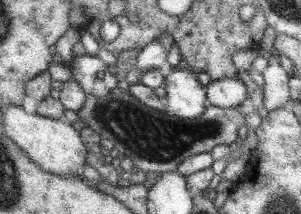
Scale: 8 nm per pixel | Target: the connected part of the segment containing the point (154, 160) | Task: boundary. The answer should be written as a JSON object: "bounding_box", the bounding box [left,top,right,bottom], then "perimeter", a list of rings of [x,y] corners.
{"bounding_box":[78,86,246,174],"perimeter":[[[118,86],[102,98],[87,95],[78,117],[86,127],[114,143],[114,154],[118,158],[132,159],[134,171],[156,174],[177,172],[178,166],[186,158],[202,152],[210,153],[220,144],[230,145],[238,138],[238,130],[246,125],[245,115],[237,108],[234,109],[234,120],[224,109],[212,105],[196,119],[182,119],[145,106],[132,93]]]}

